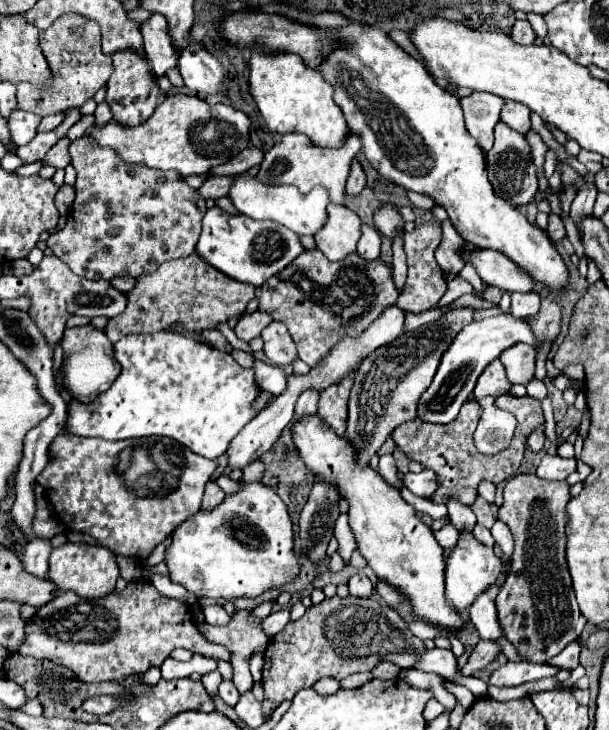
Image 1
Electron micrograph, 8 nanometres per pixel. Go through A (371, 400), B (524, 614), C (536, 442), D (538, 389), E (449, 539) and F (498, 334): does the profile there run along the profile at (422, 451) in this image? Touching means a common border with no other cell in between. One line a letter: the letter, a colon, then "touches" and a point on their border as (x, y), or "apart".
A: touches (402, 423)
B: touches (511, 476)
C: touches (530, 434)
D: touches (534, 397)
E: apart
F: touches (461, 406)

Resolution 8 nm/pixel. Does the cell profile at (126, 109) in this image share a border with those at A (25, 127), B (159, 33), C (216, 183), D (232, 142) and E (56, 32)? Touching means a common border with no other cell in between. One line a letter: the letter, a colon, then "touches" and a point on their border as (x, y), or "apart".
A: apart
B: touches (149, 65)
C: apart
D: touches (137, 124)
E: touches (112, 70)

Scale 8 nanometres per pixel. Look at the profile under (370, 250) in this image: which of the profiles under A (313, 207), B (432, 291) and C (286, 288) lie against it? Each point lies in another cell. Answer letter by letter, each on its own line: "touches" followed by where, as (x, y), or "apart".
A: apart
B: apart
C: touches (364, 257)

